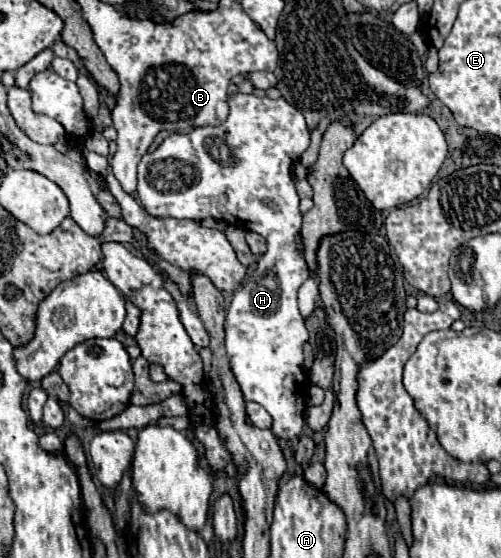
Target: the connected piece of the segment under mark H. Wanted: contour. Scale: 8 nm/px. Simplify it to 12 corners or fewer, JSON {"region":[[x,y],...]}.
{"region":[[236,92],[218,126],[138,164],[156,218],[266,240],[234,292],[225,350],[272,432],[302,434],[310,278],[284,98]]}

